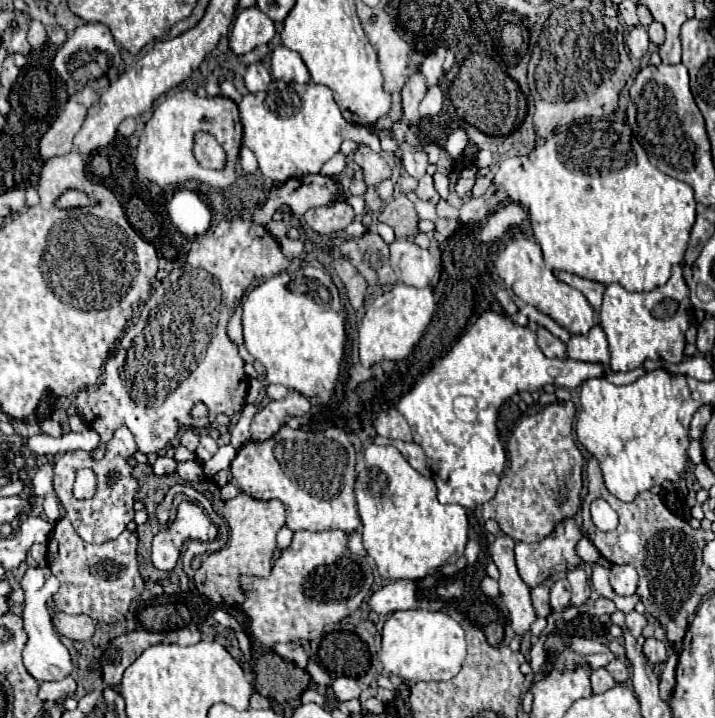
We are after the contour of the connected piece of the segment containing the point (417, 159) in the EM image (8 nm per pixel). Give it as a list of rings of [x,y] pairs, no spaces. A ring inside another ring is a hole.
[[[404,141],[399,143],[395,154],[400,158],[403,168],[413,178],[421,178],[427,168],[427,155],[424,152],[413,151],[405,146]]]

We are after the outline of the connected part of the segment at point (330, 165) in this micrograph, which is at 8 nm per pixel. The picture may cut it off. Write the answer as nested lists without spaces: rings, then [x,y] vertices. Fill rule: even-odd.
[[[337,154],[337,156],[333,156],[329,162],[323,164],[321,174],[323,174],[323,176],[329,176],[329,178],[335,178],[343,168],[345,168],[345,156],[343,156],[343,154]]]

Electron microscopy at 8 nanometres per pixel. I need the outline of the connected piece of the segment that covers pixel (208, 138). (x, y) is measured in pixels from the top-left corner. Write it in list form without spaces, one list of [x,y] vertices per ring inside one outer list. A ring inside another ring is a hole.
[[[197,134],[195,138],[195,158],[203,168],[221,170],[225,166],[225,152],[215,142],[211,134]]]

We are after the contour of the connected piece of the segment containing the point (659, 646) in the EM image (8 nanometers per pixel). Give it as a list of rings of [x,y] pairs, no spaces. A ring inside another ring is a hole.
[[[647,638],[643,644],[643,652],[651,664],[663,664],[667,660],[667,646],[661,640]]]

